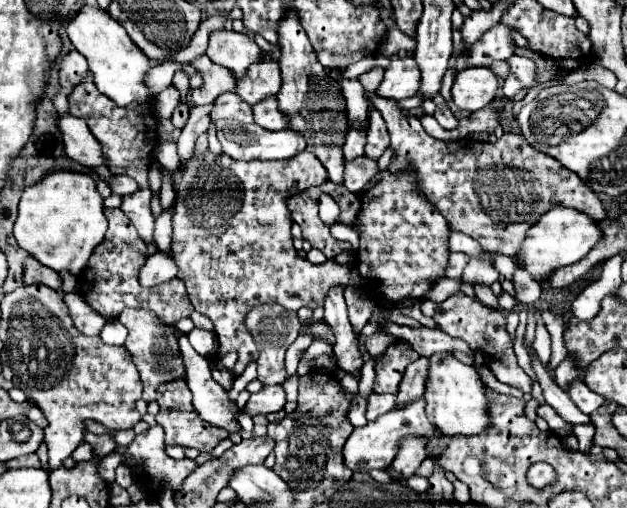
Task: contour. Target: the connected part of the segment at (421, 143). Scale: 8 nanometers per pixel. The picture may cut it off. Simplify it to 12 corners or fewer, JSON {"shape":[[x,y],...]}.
{"shape":[[371,93],[391,173],[411,169],[451,231],[473,237],[467,283],[499,279],[555,205],[601,199],[517,133],[439,141]]}

